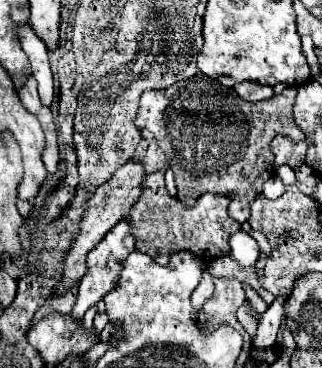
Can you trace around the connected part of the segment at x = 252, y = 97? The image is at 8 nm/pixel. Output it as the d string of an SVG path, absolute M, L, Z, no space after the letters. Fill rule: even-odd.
M241 82L241 84L235 84L233 90L237 92L239 98L243 98L247 102L259 102L259 100L267 100L273 96L271 86L263 86L257 82Z

